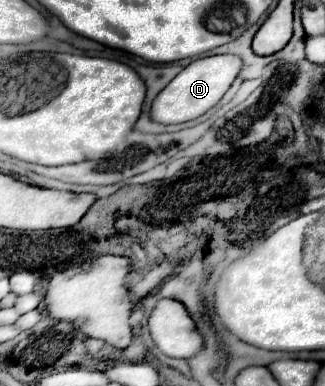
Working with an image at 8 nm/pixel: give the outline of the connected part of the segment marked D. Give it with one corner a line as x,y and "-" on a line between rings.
235,54
207,56
207,58
199,58
199,60
191,62
153,100
151,118
155,122
161,122
161,124
181,124
181,122
189,122
189,120
199,118
201,114
211,110
223,98
223,94
231,88
231,84
239,76
241,68
243,68
243,60

